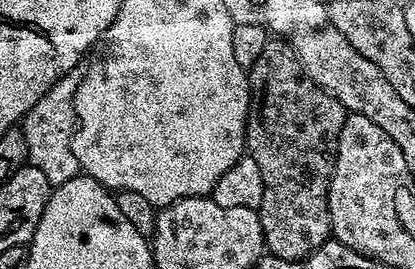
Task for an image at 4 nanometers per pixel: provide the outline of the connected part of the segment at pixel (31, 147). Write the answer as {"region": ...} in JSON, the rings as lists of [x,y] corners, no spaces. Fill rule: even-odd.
{"region":[[[82,66],[64,74],[47,90],[44,98],[40,98],[40,102],[36,102],[36,106],[32,106],[32,110],[28,110],[28,114],[20,121],[22,133],[28,142],[28,163],[36,166],[36,170],[41,170],[51,186],[68,182],[80,174],[78,159],[72,150],[76,127],[74,99],[76,90],[85,76],[86,68]]]}

